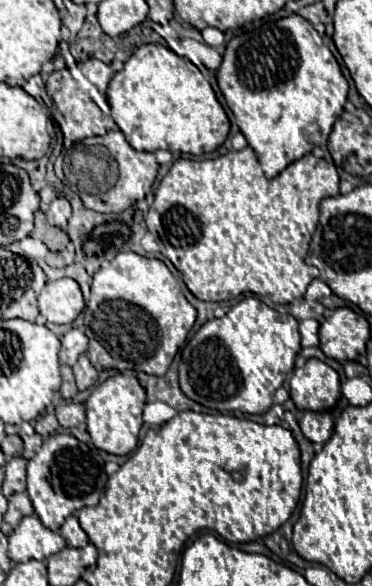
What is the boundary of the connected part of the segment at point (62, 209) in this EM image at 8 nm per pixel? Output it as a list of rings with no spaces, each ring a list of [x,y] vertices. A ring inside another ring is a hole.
[[[58,197],[51,202],[51,210],[47,212],[49,224],[67,230],[67,220],[71,216],[71,205],[65,197]]]

